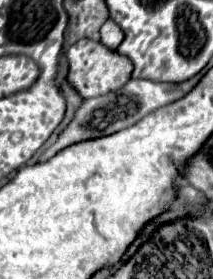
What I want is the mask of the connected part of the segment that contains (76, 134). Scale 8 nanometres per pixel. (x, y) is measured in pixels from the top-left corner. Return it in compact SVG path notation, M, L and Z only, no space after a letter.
M131 78L117 92L111 92L107 96L97 96L97 98L91 98L91 100L85 100L79 106L79 110L75 112L75 118L71 120L71 124L59 134L57 142L41 154L39 162L49 160L59 150L63 150L63 148L67 148L71 144L77 144L77 142L83 142L83 140L101 138L101 136L109 136L109 134L115 134L115 132L119 132L123 128L129 128L131 124L139 122L141 118L145 118L153 110L165 106L165 104L171 104L171 102L175 102L179 98L183 98L193 86L195 86L195 78L191 78L191 80L183 82L183 84L161 84L161 82L145 82L145 80L133 80Z

